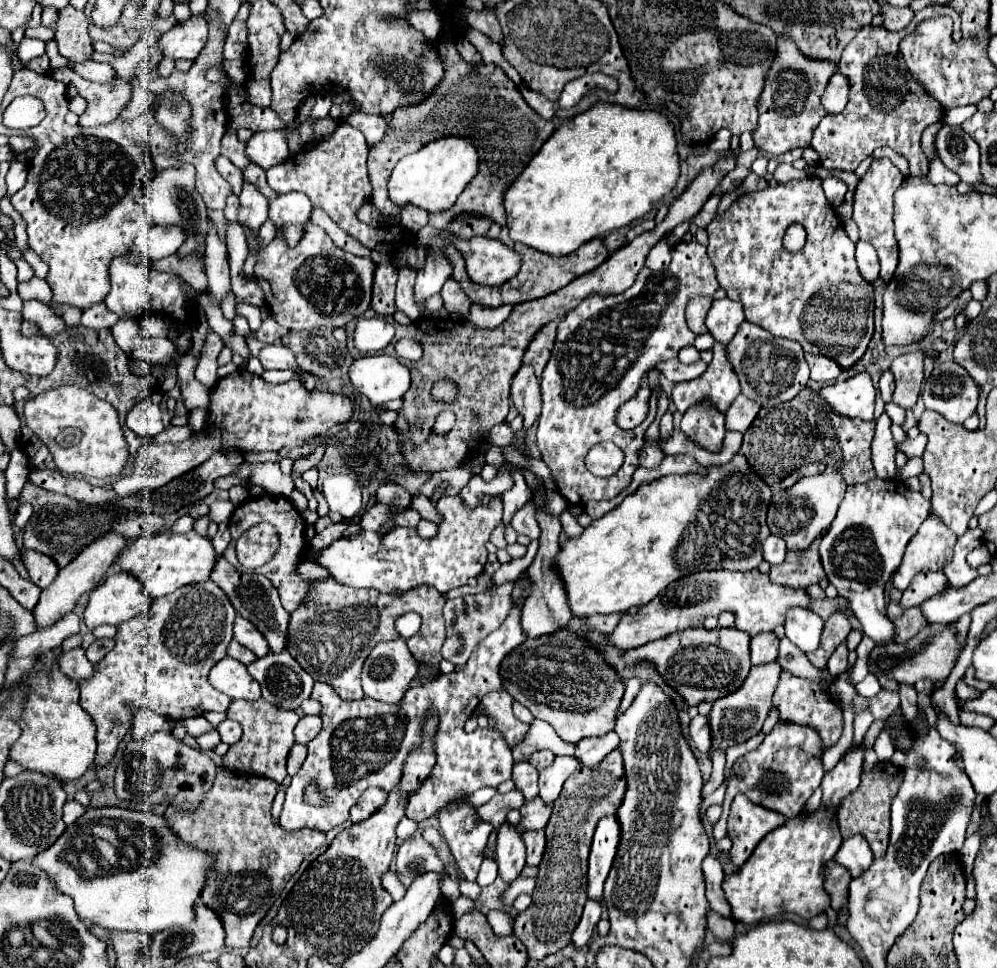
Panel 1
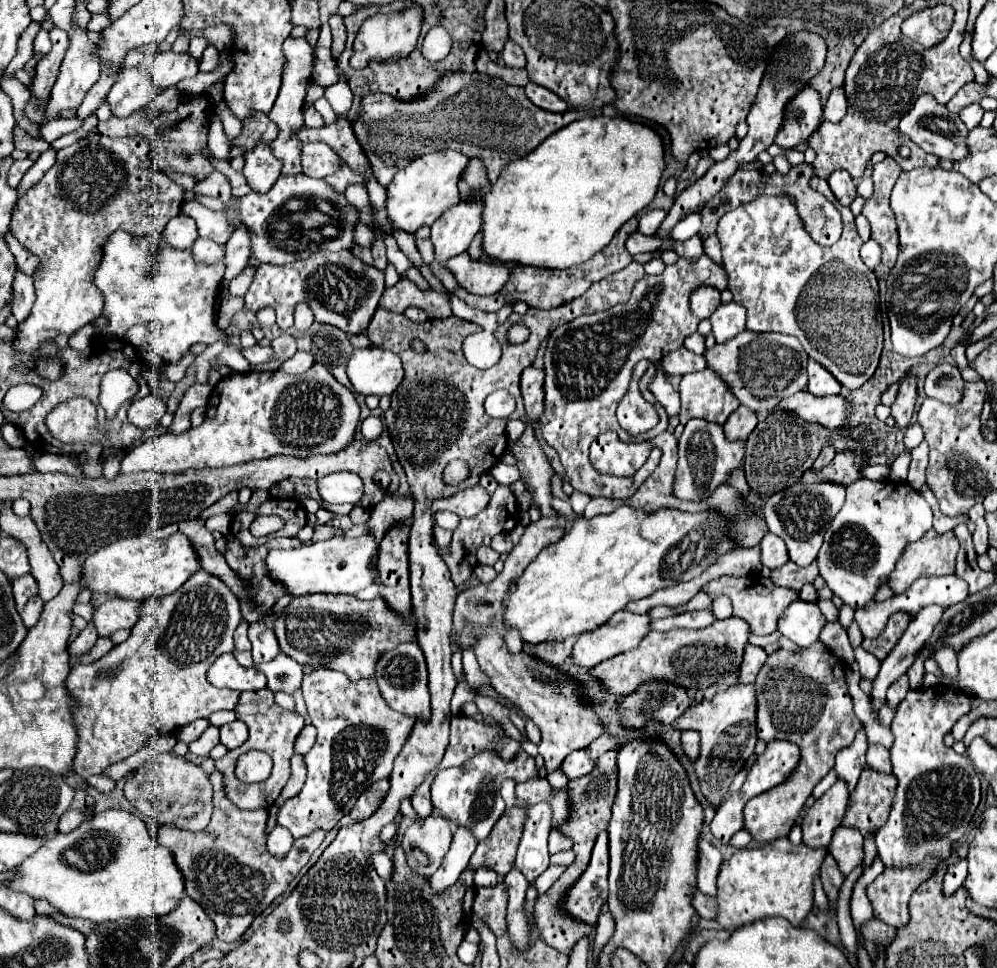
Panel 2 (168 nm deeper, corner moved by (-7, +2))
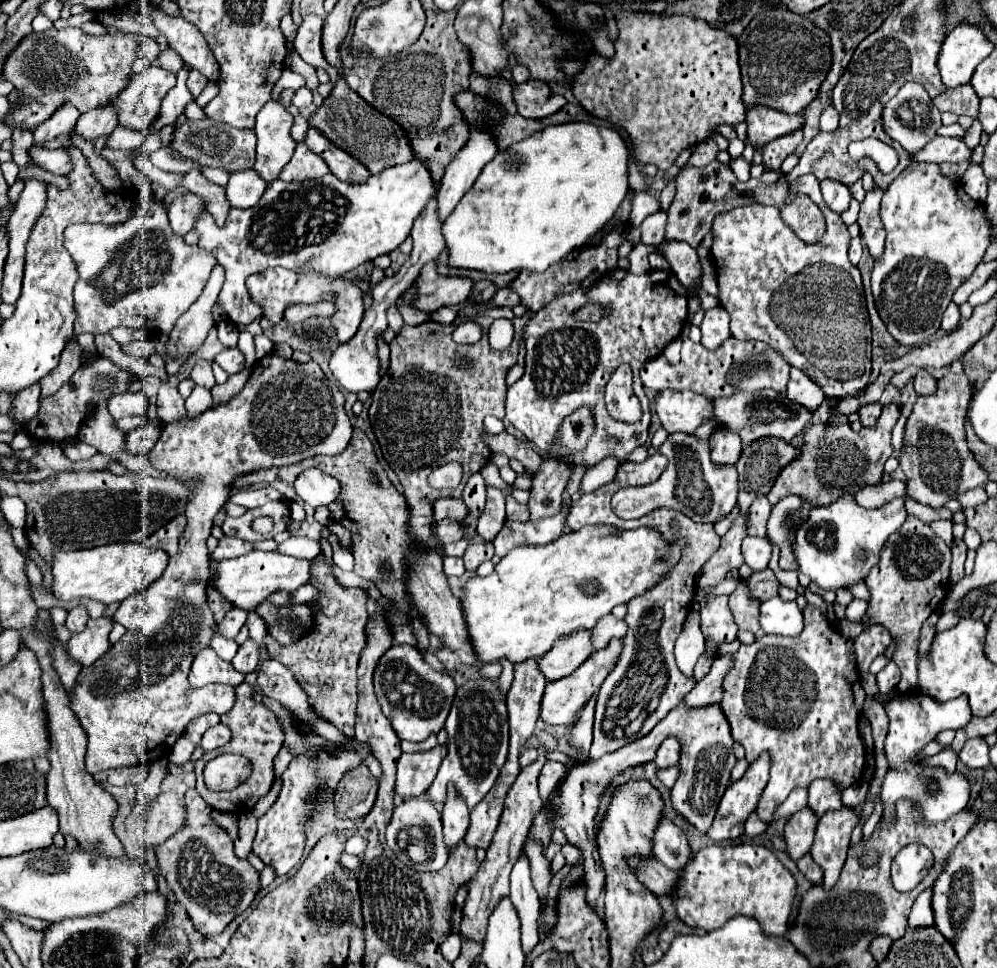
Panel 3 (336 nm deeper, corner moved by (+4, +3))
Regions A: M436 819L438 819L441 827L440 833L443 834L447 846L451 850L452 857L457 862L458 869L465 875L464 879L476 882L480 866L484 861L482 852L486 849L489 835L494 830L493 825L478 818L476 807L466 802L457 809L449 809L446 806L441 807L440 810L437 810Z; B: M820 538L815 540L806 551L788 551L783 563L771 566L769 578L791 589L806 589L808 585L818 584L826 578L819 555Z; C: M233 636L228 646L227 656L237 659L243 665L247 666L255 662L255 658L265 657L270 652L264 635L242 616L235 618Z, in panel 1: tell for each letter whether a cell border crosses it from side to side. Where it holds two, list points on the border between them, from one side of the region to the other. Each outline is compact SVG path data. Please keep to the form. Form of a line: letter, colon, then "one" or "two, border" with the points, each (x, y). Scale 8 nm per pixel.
A: one
B: one
C: two, border (233, 638), (246, 646), (256, 657)

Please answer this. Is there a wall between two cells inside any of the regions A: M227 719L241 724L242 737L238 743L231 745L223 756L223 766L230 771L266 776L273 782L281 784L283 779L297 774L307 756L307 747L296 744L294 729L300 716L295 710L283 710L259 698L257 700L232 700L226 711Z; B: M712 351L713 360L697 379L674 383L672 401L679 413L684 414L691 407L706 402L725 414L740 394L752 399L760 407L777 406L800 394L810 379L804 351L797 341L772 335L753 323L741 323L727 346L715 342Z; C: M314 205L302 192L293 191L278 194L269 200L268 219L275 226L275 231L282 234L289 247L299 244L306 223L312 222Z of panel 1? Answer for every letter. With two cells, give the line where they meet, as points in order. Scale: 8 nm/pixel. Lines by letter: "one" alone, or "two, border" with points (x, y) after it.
A: two, border (295, 743), (290, 748), (285, 761), (285, 768), (288, 773)
B: two, border (726, 346), (725, 353), (728, 363), (736, 374), (741, 393)
C: one

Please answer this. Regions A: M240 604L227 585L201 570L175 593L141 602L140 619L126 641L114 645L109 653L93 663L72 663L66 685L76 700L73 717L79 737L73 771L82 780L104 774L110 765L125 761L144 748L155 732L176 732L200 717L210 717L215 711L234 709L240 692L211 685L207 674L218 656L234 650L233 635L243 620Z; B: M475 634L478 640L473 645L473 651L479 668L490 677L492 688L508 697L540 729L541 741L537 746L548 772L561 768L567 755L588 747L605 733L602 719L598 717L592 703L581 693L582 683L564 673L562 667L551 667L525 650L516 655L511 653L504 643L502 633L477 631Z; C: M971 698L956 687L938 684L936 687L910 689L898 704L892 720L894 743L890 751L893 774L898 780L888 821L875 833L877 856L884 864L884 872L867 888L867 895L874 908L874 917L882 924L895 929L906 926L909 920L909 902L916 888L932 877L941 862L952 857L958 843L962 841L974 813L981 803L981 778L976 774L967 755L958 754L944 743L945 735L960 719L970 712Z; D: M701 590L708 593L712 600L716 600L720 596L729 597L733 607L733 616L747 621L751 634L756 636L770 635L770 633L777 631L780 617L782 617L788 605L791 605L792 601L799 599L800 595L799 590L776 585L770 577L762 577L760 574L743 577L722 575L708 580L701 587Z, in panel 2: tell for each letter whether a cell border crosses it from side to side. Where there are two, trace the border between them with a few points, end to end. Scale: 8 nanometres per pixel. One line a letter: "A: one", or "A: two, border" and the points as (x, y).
A: one
B: one
C: two, border (941, 861), (928, 858), (924, 863), (911, 868), (885, 868)
D: one

